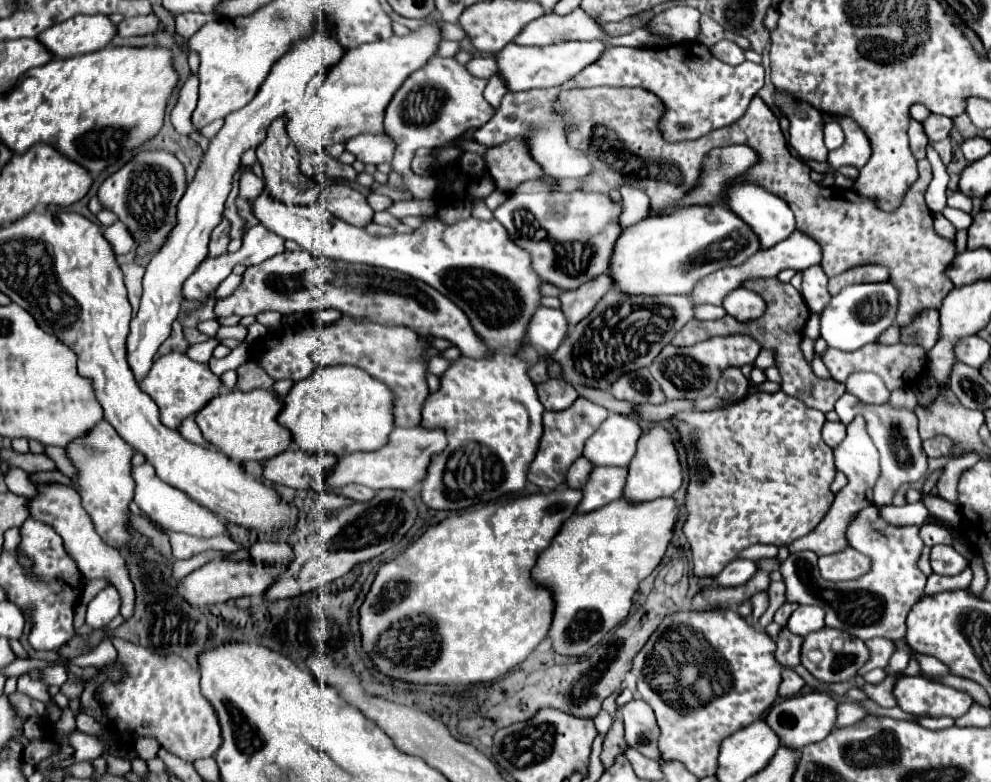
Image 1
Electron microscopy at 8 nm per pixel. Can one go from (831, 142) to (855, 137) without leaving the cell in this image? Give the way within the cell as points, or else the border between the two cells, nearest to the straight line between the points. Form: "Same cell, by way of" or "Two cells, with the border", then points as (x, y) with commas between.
Two cells, with the border (829, 150), (839, 149), (844, 144), (845, 141), (844, 132), (842, 131), (840, 124), (835, 120)

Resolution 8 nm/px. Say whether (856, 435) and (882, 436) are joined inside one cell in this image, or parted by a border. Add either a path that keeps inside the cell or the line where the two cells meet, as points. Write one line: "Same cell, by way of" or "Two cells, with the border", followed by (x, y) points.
Two cells, with the border (866, 421), (867, 432), (880, 454), (881, 472), (873, 489), (873, 505)

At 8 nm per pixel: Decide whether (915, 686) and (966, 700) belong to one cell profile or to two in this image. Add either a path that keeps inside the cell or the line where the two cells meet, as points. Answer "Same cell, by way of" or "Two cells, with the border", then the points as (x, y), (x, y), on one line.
Same cell, by way of (938, 688)

